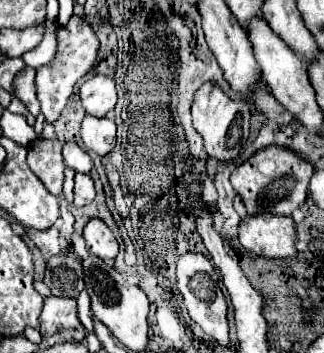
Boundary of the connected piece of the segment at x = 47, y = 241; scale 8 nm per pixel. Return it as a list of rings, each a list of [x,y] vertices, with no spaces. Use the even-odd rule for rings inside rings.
[[[23,226],[23,232],[35,242],[35,246],[39,248],[41,256],[45,258],[45,262],[49,262],[49,258],[57,256],[61,250],[61,238],[59,238],[59,230],[53,226],[49,230],[33,230]]]

